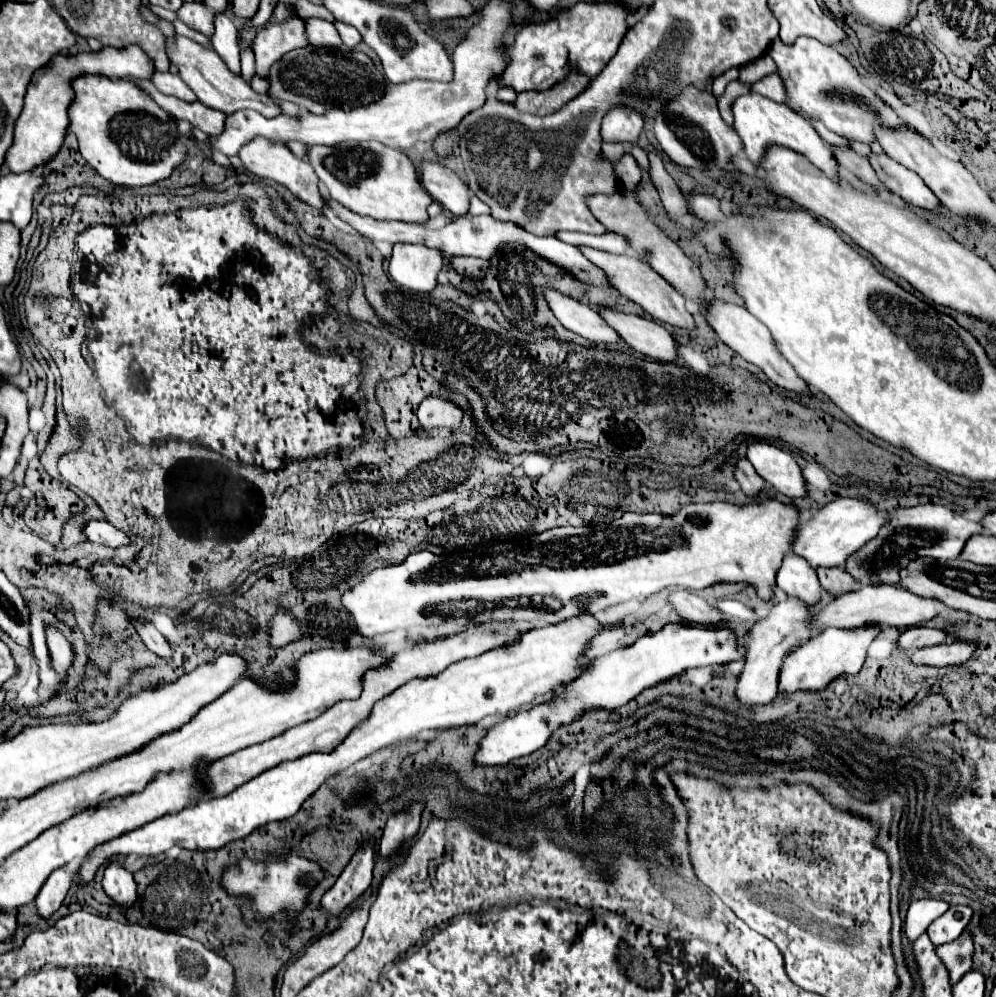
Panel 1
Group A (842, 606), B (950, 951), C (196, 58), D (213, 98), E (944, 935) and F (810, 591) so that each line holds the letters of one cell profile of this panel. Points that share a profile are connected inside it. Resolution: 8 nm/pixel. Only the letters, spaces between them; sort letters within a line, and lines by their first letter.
A
B
C D
E
F

